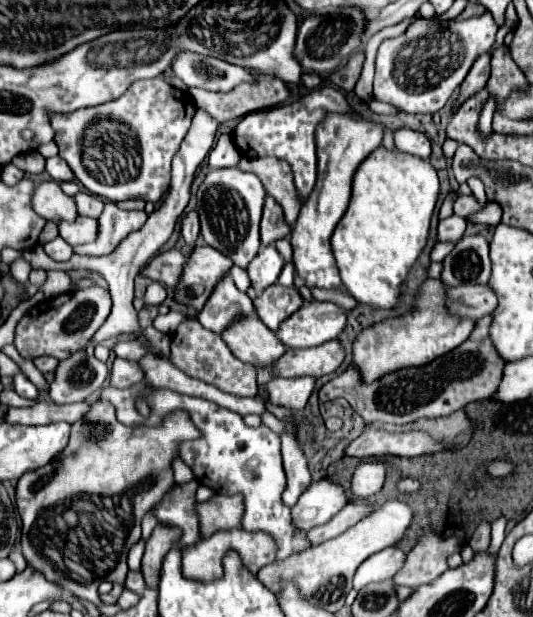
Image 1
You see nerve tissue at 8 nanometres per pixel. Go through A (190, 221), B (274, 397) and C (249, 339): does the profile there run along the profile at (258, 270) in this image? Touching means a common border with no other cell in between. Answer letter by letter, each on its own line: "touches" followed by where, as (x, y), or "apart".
A: apart
B: apart
C: apart

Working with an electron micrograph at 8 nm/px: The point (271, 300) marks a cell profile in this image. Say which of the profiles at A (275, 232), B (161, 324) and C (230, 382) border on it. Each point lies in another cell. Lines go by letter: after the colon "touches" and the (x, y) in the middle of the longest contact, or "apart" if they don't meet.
A: apart
B: apart
C: apart

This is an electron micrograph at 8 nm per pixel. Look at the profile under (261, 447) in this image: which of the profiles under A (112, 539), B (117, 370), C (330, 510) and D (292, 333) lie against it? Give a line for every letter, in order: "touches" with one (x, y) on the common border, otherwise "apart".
A: touches (155, 426)
B: touches (124, 388)
C: touches (293, 522)
D: apart

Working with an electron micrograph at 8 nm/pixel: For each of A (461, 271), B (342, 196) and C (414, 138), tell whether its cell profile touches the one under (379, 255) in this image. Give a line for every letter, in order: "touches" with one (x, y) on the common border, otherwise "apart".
A: apart
B: touches (343, 214)
C: touches (411, 153)

